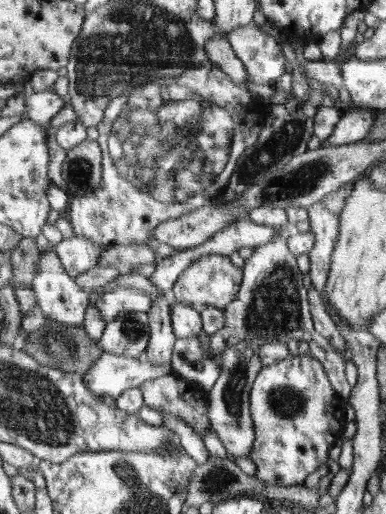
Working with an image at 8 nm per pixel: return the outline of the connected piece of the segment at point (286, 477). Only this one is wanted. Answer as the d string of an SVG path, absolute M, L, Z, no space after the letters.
M309 354L287 356L271 366L263 367L258 374L250 394L250 405L251 416L255 421L255 442L251 459L257 466L256 476L259 479L281 486L296 485L327 460L327 452L335 440L319 440L319 438L339 436L343 426L345 401L337 400L330 382L325 378L325 372L319 360Z

